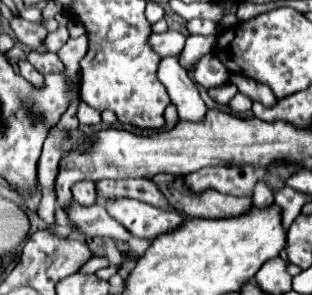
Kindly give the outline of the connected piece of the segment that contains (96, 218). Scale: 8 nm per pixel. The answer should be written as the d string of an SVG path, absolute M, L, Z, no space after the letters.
M75 201L71 203L71 213L67 213L73 223L77 225L77 229L83 235L89 237L103 237L103 239L119 239L119 241L129 241L129 233L127 229L123 229L123 225L119 225L119 221L115 221L103 205L93 205L93 209L79 209L79 205L75 205Z

